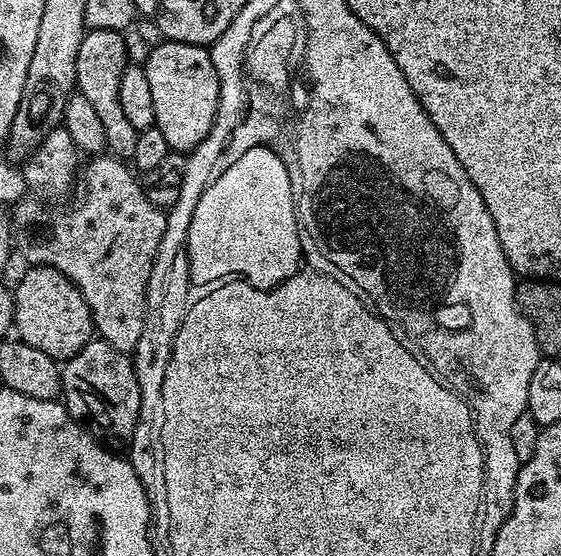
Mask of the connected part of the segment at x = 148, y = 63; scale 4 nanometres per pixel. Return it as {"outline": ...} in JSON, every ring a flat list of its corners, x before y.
{"outline":[[181,41,159,42,142,61,146,80,154,98,155,128,162,131,169,150,189,154,211,135,220,107,220,80,212,62,212,54,203,45]]}

